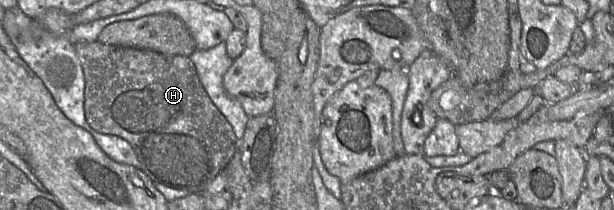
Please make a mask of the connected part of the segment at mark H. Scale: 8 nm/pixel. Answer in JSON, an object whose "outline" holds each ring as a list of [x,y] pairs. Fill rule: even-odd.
{"outline":[[[99,40],[93,42],[76,43],[75,50],[81,63],[84,80],[84,114],[87,124],[95,131],[120,137],[126,140],[137,155],[140,162],[140,170],[153,182],[170,189],[187,190],[191,194],[204,193],[213,180],[225,170],[236,151],[239,150],[239,142],[232,125],[220,112],[205,91],[195,65],[188,56],[166,55],[149,49],[136,49],[125,46],[109,45]]]}

